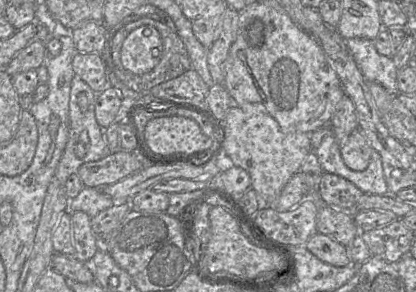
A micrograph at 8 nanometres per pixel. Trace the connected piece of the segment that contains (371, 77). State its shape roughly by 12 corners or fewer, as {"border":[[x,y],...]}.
{"border":[[352,38],[349,53],[368,82],[398,93],[398,68],[370,39]]}

